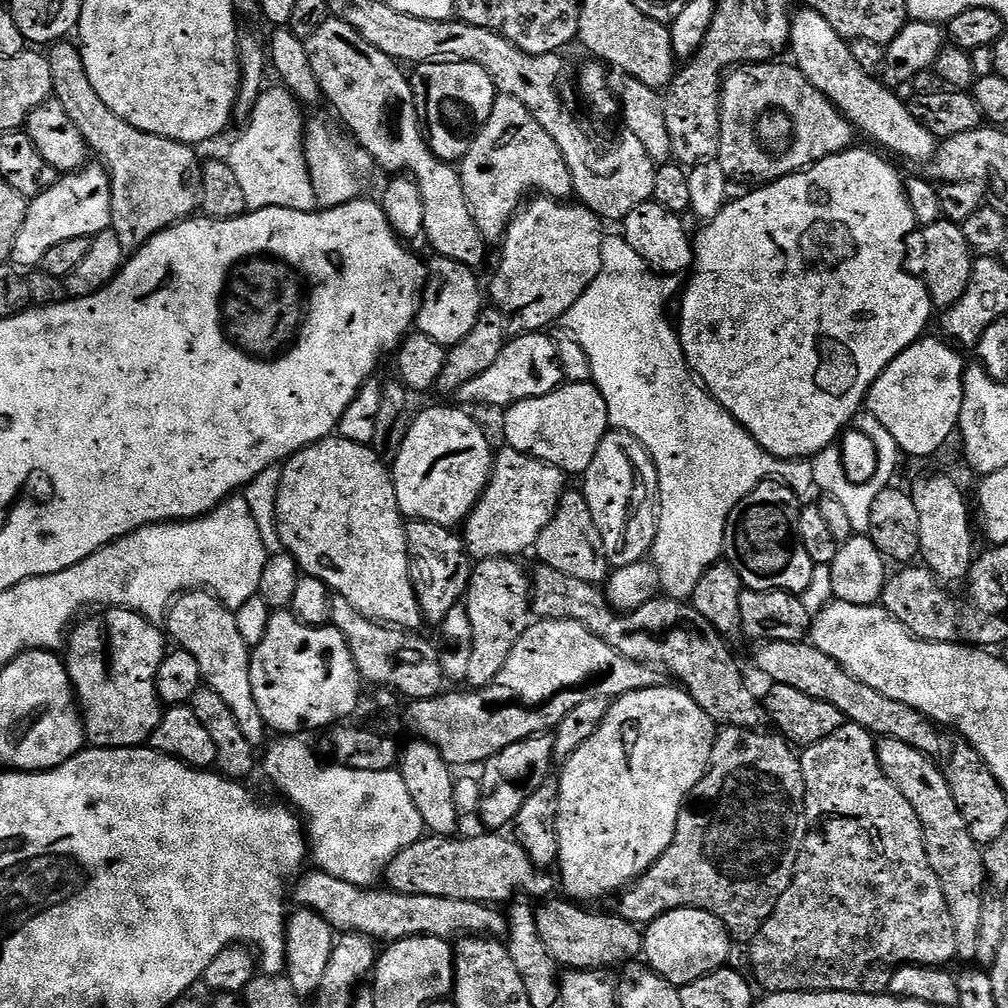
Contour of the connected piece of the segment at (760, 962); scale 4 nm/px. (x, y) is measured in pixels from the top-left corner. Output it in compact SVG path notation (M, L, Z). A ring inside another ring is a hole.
M846 722L830 738L822 738L822 742L807 745L799 753L800 769L804 779L804 818L806 831L804 844L800 847L800 856L796 860L796 872L792 875L790 886L782 898L778 898L778 906L770 914L768 921L762 926L760 935L750 942L752 948L748 956L752 959L751 975L756 975L755 983L765 989L765 993L774 992L861 992L867 996L875 996L888 992L890 978L898 968L905 966L948 966L956 960L954 946L954 921L950 919L950 910L946 910L946 894L942 894L942 882L938 882L938 874L930 866L930 858L924 845L924 828L918 822L918 814L914 814L914 806L902 798L898 786L882 774L882 766L876 753L877 737L871 731L857 724Z

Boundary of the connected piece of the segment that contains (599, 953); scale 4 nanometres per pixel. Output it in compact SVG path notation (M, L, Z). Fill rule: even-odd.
M549 899L541 903L544 905L539 905L536 921L538 934L542 934L542 942L546 942L546 950L550 950L557 965L568 970L573 968L608 970L611 969L611 964L620 966L625 962L635 961L641 955L644 937L637 925L631 924L629 920L623 920L618 914L603 916L600 912L587 912L584 909L587 907L579 903L556 899Z

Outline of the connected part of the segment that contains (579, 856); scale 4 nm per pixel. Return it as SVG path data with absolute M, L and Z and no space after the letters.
M657 686L646 690L634 690L633 692L627 692L624 696L615 697L611 701L606 718L597 726L595 734L586 742L582 742L582 746L578 746L578 750L563 761L564 769L560 772L560 793L555 793L554 796L558 802L558 814L556 815L558 869L560 868L560 876L564 879L564 888L569 892L567 895L573 901L600 900L603 896L610 895L611 892L617 891L616 893L619 893L646 870L650 870L650 866L654 866L654 862L658 862L658 858L662 858L662 854L666 854L670 842L674 842L674 830L678 826L680 808L684 805L684 801L688 799L692 789L696 787L696 783L708 771L708 763L716 745L718 731L716 721L710 719L702 710L702 706L698 706L698 702L694 702L694 698L683 688L679 686L664 687Z

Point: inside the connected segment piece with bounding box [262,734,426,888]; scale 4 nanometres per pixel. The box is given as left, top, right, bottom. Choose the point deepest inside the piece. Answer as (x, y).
(358, 820)

